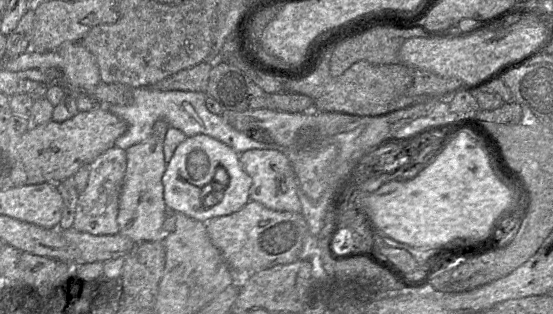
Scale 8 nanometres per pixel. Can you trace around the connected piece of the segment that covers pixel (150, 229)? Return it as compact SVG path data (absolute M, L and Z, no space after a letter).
M156 121L147 140L126 150L127 164L119 197L117 222L120 234L129 237L136 244L163 236L162 225L168 215L163 198L162 176L166 169L163 145L168 128L165 121Z

